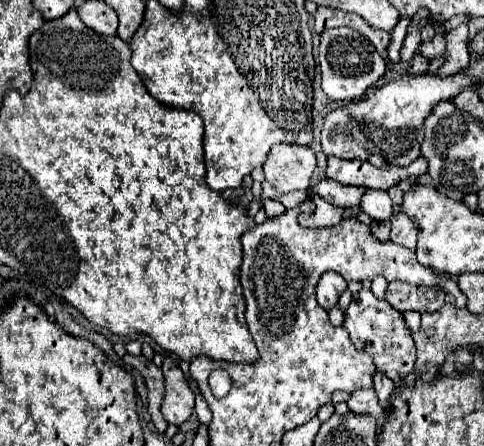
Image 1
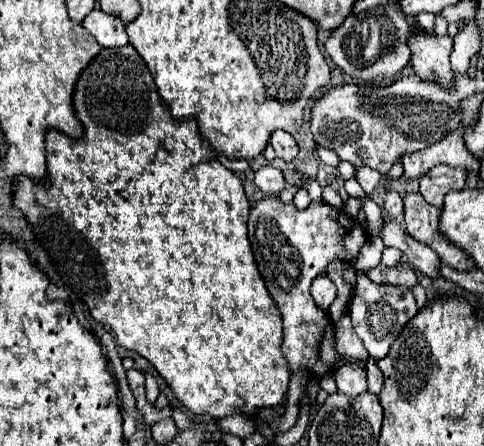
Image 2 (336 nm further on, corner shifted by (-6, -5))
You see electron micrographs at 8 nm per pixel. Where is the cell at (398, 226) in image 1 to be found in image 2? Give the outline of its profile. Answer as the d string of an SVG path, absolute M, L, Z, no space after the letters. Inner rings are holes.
M440 164L440 166L432 168L426 176L422 176L420 194L428 204L440 208L442 200L444 200L444 196L448 192L464 188L464 180L466 180L466 172L464 170Z

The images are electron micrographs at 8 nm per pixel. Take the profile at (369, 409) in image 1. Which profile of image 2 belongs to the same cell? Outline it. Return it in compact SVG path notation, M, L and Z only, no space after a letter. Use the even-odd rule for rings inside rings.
M338 368L334 372L334 380L338 384L338 392L354 398L354 396L360 396L362 392L368 390L368 384L366 384L366 372L360 370L360 368Z

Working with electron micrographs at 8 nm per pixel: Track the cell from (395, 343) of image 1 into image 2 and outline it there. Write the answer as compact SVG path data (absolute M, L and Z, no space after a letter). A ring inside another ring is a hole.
M358 272L356 276L358 276L358 282L356 282L354 298L350 304L352 326L354 326L354 332L360 336L360 340L364 342L368 354L374 360L380 360L380 358L388 356L392 340L396 340L400 336L402 328L418 314L418 306L416 306L412 292L408 292L406 288L374 284L372 280L368 280L368 276L364 272Z

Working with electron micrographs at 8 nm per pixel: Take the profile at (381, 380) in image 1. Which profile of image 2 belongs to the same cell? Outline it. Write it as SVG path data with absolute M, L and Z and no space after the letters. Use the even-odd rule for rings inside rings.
M374 358L366 360L366 374L368 374L368 392L380 394L382 392L382 384L384 384L384 376L376 366Z

